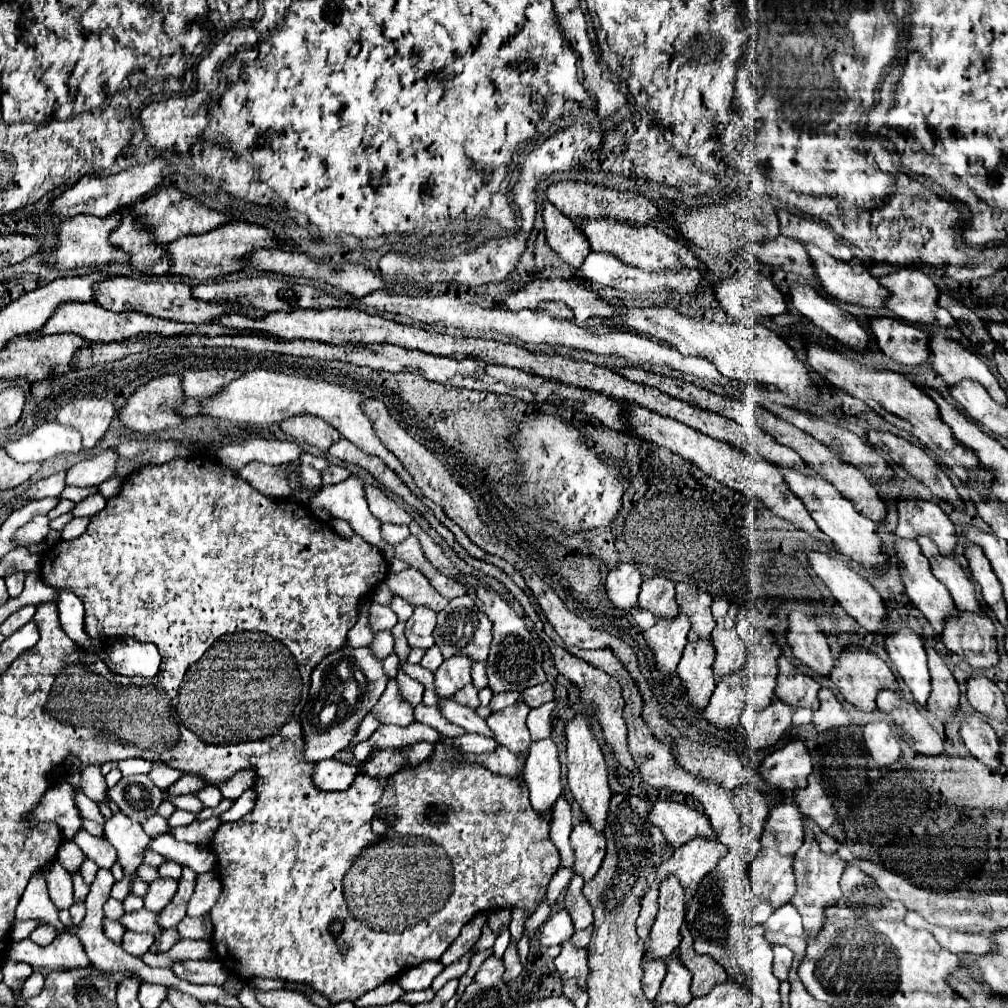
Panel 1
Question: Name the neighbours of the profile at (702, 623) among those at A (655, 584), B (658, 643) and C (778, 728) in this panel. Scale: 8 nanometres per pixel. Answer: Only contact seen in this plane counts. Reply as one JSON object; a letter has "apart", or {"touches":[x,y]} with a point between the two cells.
{"A":{"touches":[675,599]},"B":{"touches":[688,621]},"C":"apart"}

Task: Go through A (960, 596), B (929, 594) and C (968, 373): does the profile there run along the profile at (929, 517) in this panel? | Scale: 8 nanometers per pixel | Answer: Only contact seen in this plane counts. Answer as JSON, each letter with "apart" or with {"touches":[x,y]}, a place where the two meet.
{"A":{"touches":[936,545]},"B":{"touches":[905,538]},"C":"apart"}

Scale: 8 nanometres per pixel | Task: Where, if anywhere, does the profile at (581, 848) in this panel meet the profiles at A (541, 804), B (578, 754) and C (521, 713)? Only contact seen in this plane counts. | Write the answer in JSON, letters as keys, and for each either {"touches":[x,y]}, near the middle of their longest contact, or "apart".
{"A":"apart","B":{"touches":[593,827]},"C":"apart"}

